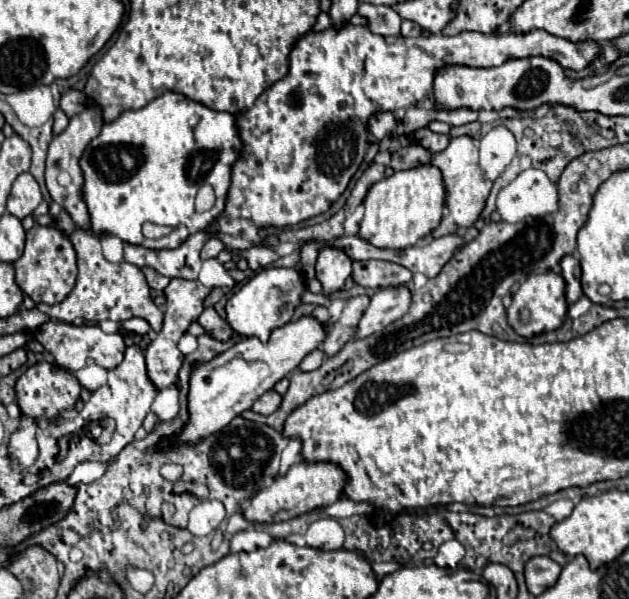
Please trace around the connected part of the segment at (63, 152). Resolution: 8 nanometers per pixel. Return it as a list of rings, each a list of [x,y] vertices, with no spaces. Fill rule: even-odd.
[[[89,105],[83,113],[75,115],[69,119],[69,125],[63,133],[55,135],[49,151],[47,151],[47,163],[45,163],[45,183],[51,193],[51,199],[61,205],[75,223],[81,223],[81,227],[89,229],[89,217],[87,217],[87,205],[83,199],[83,171],[79,165],[79,159],[91,139],[95,139],[101,133],[103,119],[101,119],[101,109],[97,105]]]

